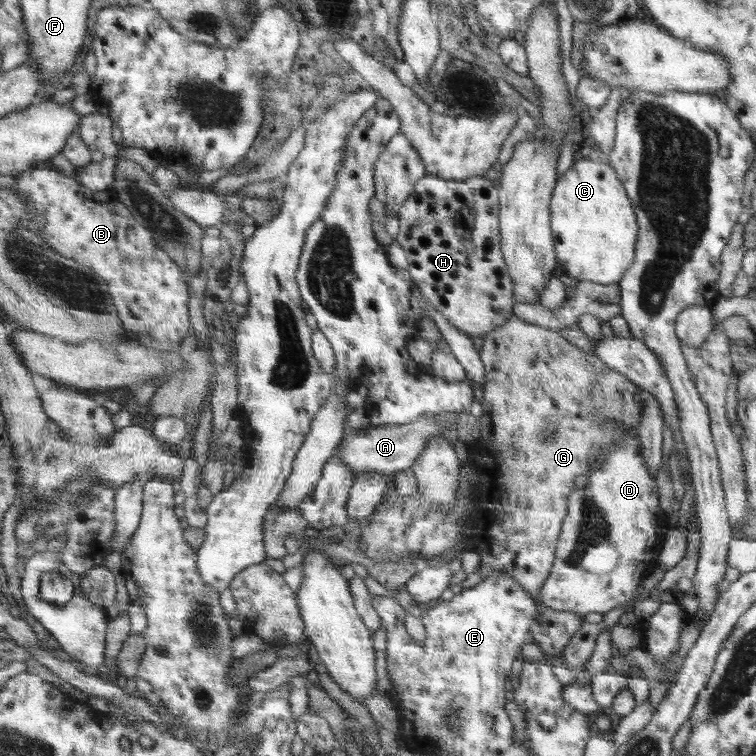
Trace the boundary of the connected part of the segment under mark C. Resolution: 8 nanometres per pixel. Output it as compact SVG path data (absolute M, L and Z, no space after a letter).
M589 157L574 161L565 174L558 177L550 208L560 271L568 272L578 281L612 284L622 279L625 272L634 264L636 256L639 225L632 203L617 171L610 164L591 160Z

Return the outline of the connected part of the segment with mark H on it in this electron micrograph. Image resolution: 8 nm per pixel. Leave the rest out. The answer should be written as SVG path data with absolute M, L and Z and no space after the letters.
M425 174L414 185L408 200L401 204L399 232L395 241L405 252L407 271L421 294L436 310L445 316L452 327L466 333L470 339L484 338L494 329L502 327L513 315L515 305L513 277L508 276L504 256L500 252L498 234L499 190L486 177L466 180L444 180L442 177Z

